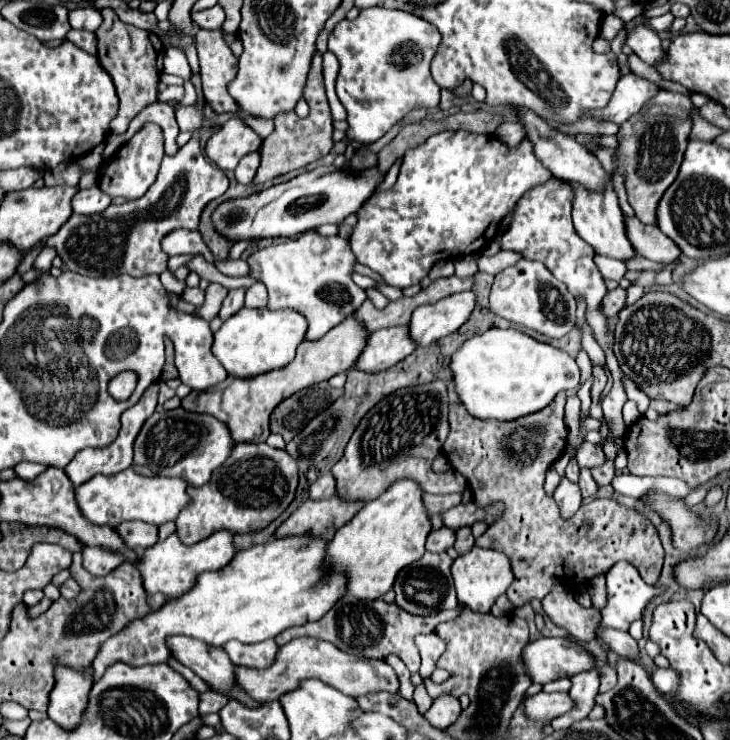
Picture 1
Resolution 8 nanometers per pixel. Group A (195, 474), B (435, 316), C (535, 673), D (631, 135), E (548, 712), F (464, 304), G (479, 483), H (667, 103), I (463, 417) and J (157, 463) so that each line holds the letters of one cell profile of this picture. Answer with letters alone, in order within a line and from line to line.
A J
B F
C
D H
E
G I

